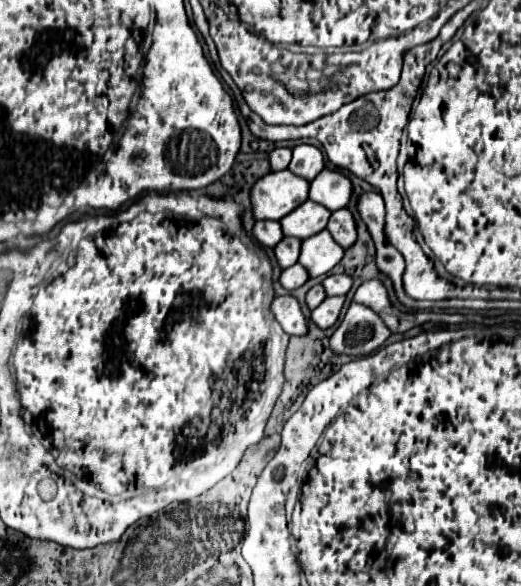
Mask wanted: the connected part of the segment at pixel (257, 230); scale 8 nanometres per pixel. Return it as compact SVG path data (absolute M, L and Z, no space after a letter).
M257 221L253 227L253 235L265 247L275 247L285 237L279 221Z

